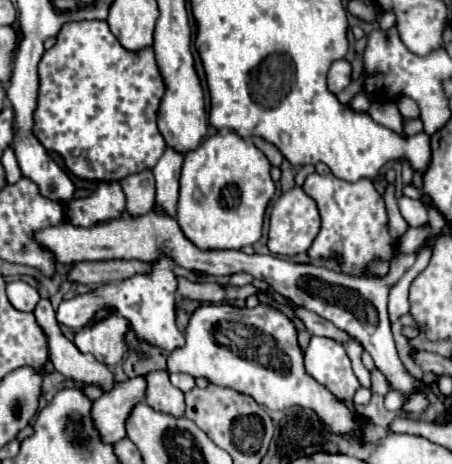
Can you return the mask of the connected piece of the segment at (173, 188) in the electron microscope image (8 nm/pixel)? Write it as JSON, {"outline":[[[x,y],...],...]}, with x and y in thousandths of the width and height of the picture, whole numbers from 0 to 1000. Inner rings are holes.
{"outline":[[[369,319],[338,362],[338,375],[347,388],[347,444],[343,448],[374,466],[387,466],[387,448],[392,448],[405,341],[409,336],[400,328]]]}

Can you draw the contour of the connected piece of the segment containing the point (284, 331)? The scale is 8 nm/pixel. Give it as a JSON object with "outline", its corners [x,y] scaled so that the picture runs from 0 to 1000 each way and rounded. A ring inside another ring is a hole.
{"outline":[[[449,655],[431,677],[423,681],[414,711],[409,711],[409,746],[383,754],[374,767],[374,802],[409,802],[431,815],[458,815],[467,828],[493,832],[493,836],[515,836],[533,849],[555,853],[569,871],[591,875],[595,884],[635,884],[644,875],[670,875],[688,879],[706,892],[719,927],[737,935],[759,935],[777,931],[794,940],[803,931],[803,918],[790,909],[790,897],[777,879],[759,875],[723,836],[701,828],[670,793],[670,759],[657,741],[657,711],[648,694],[626,681],[617,668],[604,659],[564,659],[560,668],[551,664],[515,664],[502,655]]]}

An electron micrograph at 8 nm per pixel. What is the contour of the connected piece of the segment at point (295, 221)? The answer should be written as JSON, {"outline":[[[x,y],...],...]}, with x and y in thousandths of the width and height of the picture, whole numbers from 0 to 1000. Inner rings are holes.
{"outline":[[[662,401],[644,405],[631,414],[604,444],[600,453],[600,487],[595,487],[595,539],[604,547],[626,547],[626,552],[653,552],[666,543],[679,543],[697,509],[706,504],[706,453],[701,440],[688,422],[679,422]]]}

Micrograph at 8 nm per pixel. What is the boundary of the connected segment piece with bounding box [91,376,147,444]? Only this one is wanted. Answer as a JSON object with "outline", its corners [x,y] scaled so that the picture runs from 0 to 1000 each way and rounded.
{"outline":[[[285,815],[277,823],[254,828],[254,836],[223,858],[215,858],[201,875],[201,901],[210,905],[210,922],[232,957],[254,957],[277,944],[277,905],[299,875],[299,866],[321,862],[321,815]]]}

